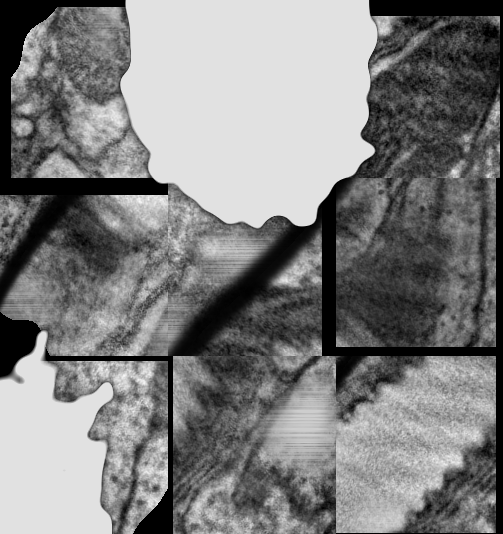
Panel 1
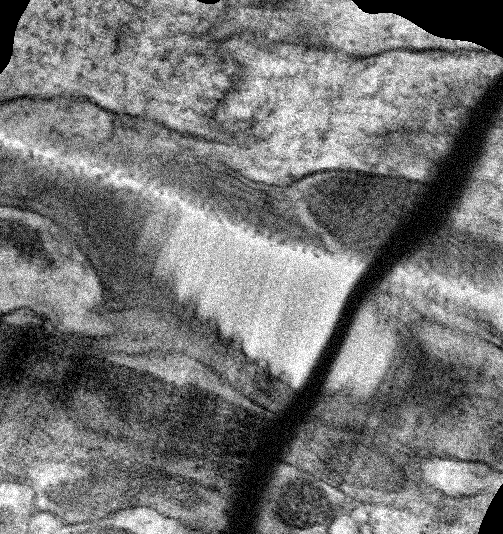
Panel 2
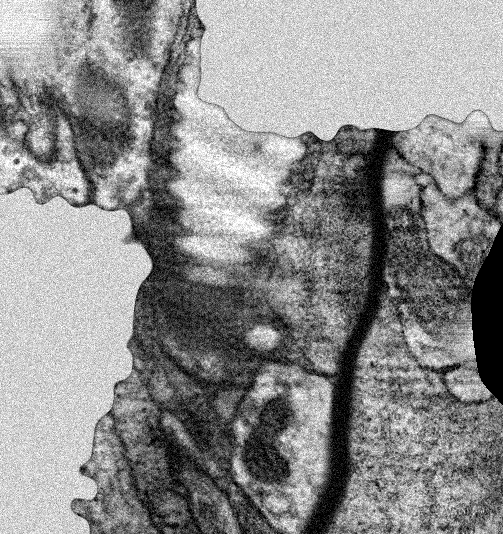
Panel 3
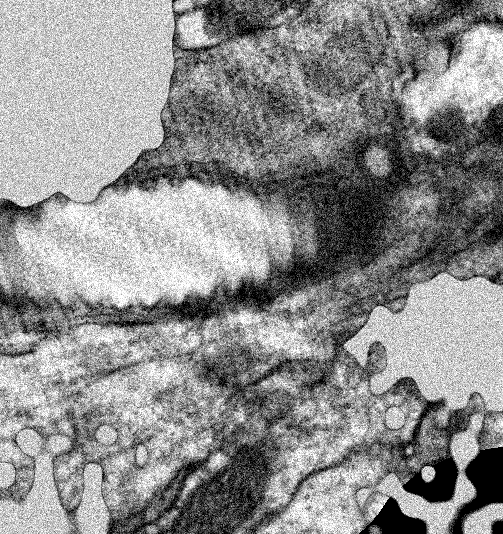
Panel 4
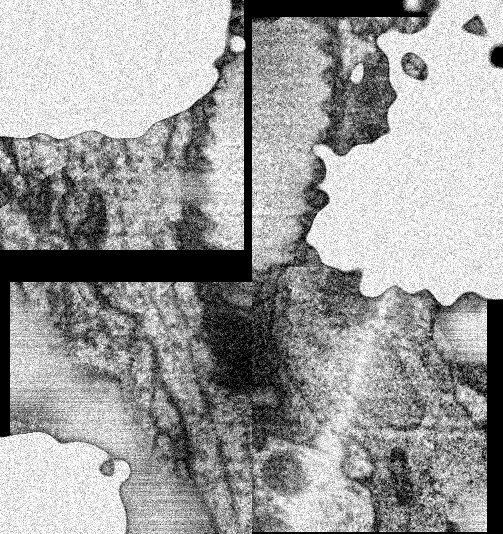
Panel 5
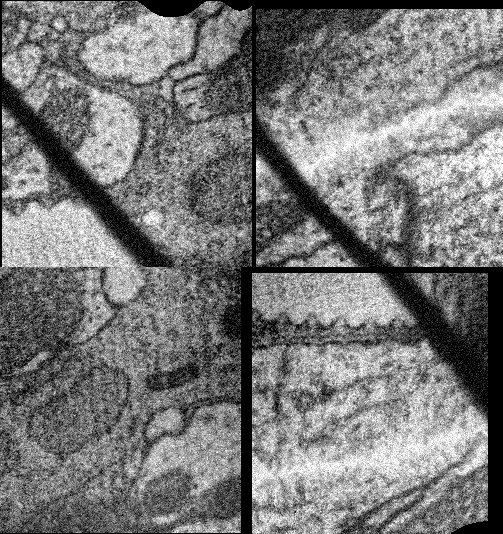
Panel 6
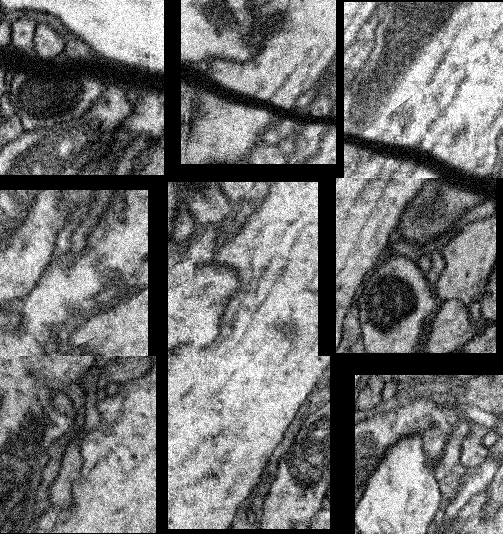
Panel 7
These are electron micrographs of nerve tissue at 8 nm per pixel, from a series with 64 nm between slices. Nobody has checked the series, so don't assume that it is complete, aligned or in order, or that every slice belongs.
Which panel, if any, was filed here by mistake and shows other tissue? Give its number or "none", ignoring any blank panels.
7

